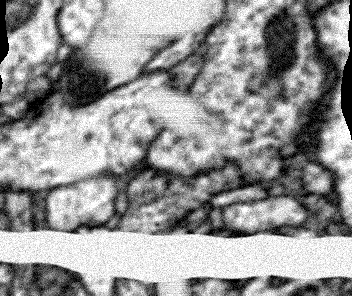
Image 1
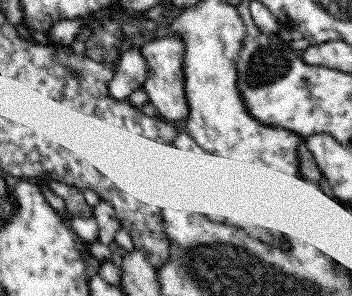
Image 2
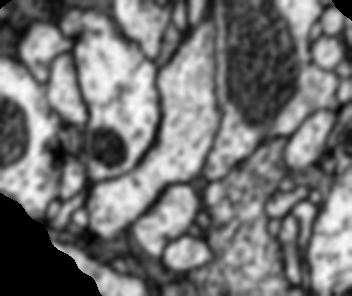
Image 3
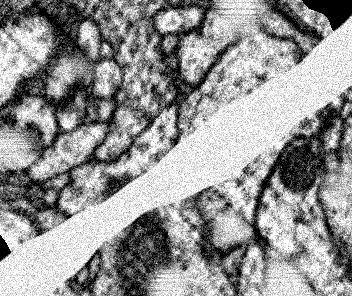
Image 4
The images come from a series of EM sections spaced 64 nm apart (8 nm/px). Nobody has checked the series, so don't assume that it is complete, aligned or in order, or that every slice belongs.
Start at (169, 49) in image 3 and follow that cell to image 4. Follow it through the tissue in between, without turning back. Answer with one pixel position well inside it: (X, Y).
(231, 261)

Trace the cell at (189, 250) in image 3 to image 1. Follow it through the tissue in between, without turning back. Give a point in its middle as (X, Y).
(99, 281)

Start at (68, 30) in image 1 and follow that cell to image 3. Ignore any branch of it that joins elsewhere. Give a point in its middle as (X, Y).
(64, 96)

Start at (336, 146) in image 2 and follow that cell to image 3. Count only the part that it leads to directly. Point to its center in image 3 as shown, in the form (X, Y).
(141, 19)

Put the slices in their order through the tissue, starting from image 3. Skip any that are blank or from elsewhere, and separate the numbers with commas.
3, 2, 4, 1

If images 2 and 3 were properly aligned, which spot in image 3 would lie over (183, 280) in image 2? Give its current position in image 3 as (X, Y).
(290, 104)

